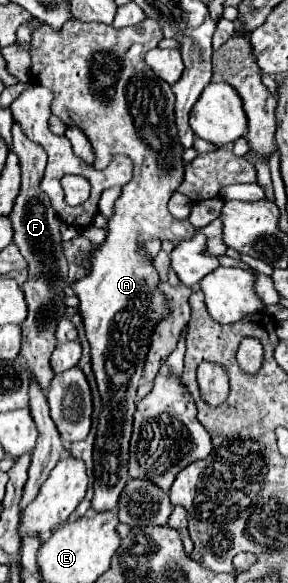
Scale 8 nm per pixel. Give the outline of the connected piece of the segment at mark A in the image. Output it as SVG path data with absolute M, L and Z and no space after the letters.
M75 18L67 20L61 30L51 28L49 24L41 24L31 32L31 76L37 84L43 84L55 92L51 112L63 120L69 128L81 128L89 138L95 150L95 168L103 170L117 154L125 154L133 160L133 180L123 186L123 194L117 200L115 214L107 222L107 238L95 250L95 262L87 278L81 278L73 284L75 294L79 296L79 312L83 316L85 334L91 344L91 360L95 378L99 384L99 392L103 398L103 412L99 416L97 438L95 438L95 496L93 508L99 510L115 510L119 502L119 494L127 482L127 454L129 454L129 438L133 428L133 412L135 412L135 390L143 376L145 354L149 352L149 338L159 320L169 314L169 304L165 294L161 294L159 272L153 266L153 258L145 252L145 242L151 238L167 238L173 242L183 242L193 238L197 232L191 222L175 222L175 218L167 210L167 202L173 192L183 182L183 152L181 142L177 138L177 126L173 118L175 94L171 86L157 78L149 66L145 66L145 54L163 40L161 28L153 18L145 18L141 24L127 28L113 28L101 22L77 22Z

